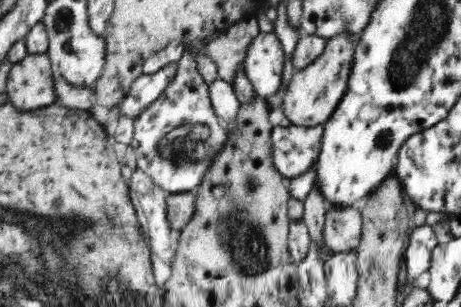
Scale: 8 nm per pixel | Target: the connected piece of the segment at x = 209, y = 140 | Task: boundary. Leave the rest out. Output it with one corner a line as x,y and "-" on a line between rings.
194,44
184,46
185,51
175,64
174,76
166,90
133,121
135,132
131,146
138,169
167,194
190,192
196,188
228,138
228,126
213,114
208,85
192,55

